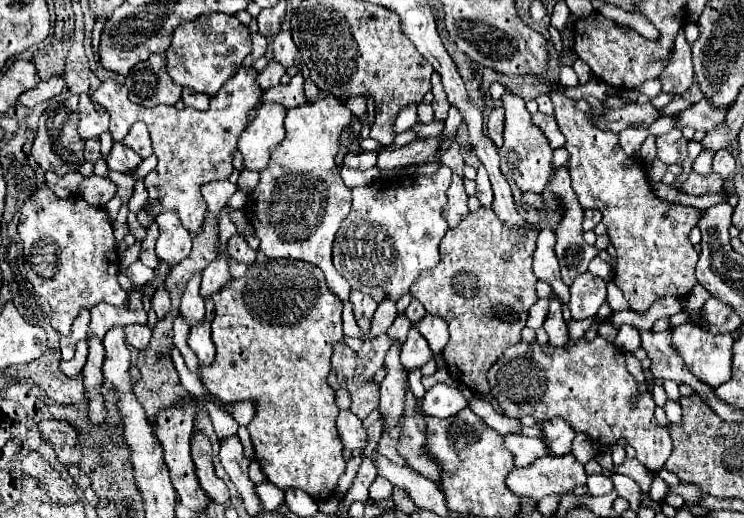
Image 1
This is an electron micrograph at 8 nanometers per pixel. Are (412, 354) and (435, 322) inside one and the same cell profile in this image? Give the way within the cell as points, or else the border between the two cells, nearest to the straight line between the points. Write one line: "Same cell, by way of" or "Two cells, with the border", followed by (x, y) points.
Two cells, with the border (414, 325), (427, 340), (427, 343), (429, 343), (429, 347), (434, 355)

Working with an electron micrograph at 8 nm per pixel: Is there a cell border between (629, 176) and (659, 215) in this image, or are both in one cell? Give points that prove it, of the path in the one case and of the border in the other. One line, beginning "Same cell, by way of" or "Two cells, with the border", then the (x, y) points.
Same cell, by way of (641, 195)

